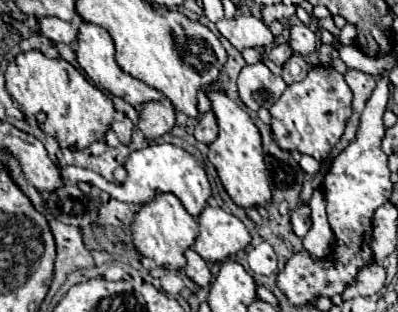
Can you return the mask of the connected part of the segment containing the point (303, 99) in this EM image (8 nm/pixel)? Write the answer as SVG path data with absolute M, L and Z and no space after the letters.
M312 67L304 81L288 85L282 97L270 107L270 127L274 141L280 149L300 155L310 155L324 161L330 149L340 141L346 121L352 113L352 89L344 77L332 67Z

